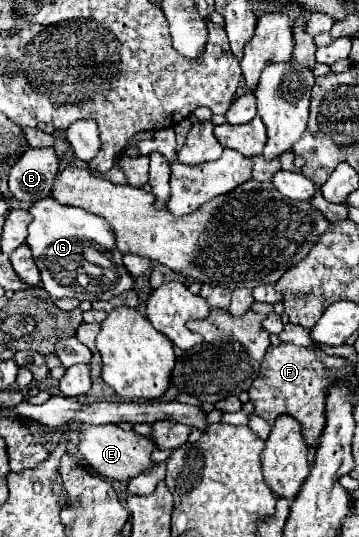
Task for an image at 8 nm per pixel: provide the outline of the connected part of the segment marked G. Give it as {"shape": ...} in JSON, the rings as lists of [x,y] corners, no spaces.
{"shape":[[[53,197],[49,199],[41,199],[37,201],[29,213],[33,215],[33,223],[29,225],[29,237],[27,237],[27,245],[31,245],[35,263],[41,271],[41,281],[43,281],[43,289],[49,293],[49,297],[55,299],[77,299],[77,301],[109,301],[111,297],[121,295],[123,291],[131,291],[135,285],[133,275],[125,269],[125,265],[121,263],[121,251],[117,249],[115,243],[115,233],[109,227],[109,223],[93,213],[87,213],[85,209],[77,209],[77,207],[69,207],[69,205],[61,205],[57,203]]]}

